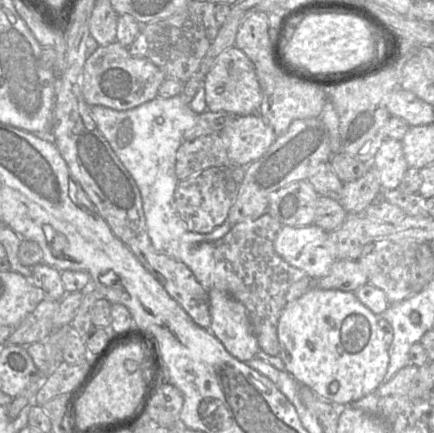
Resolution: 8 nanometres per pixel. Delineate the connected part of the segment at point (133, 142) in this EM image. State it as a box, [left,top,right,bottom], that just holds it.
[89,84,233,291]

